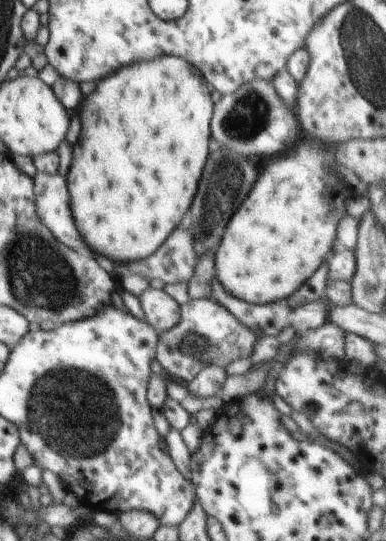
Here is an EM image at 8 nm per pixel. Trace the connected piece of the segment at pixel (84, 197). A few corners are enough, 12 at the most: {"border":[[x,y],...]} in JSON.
{"border":[[179,56],[77,109],[85,245],[143,261],[197,193],[214,110]]}

